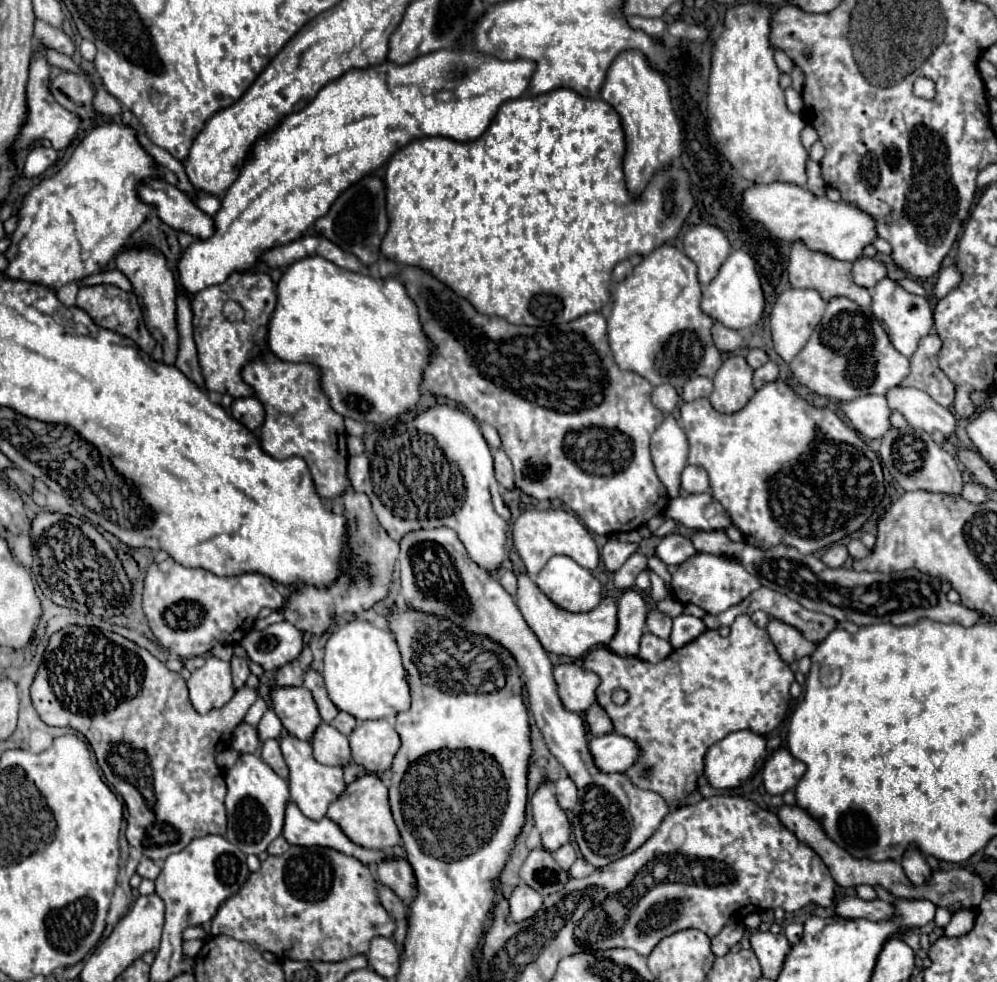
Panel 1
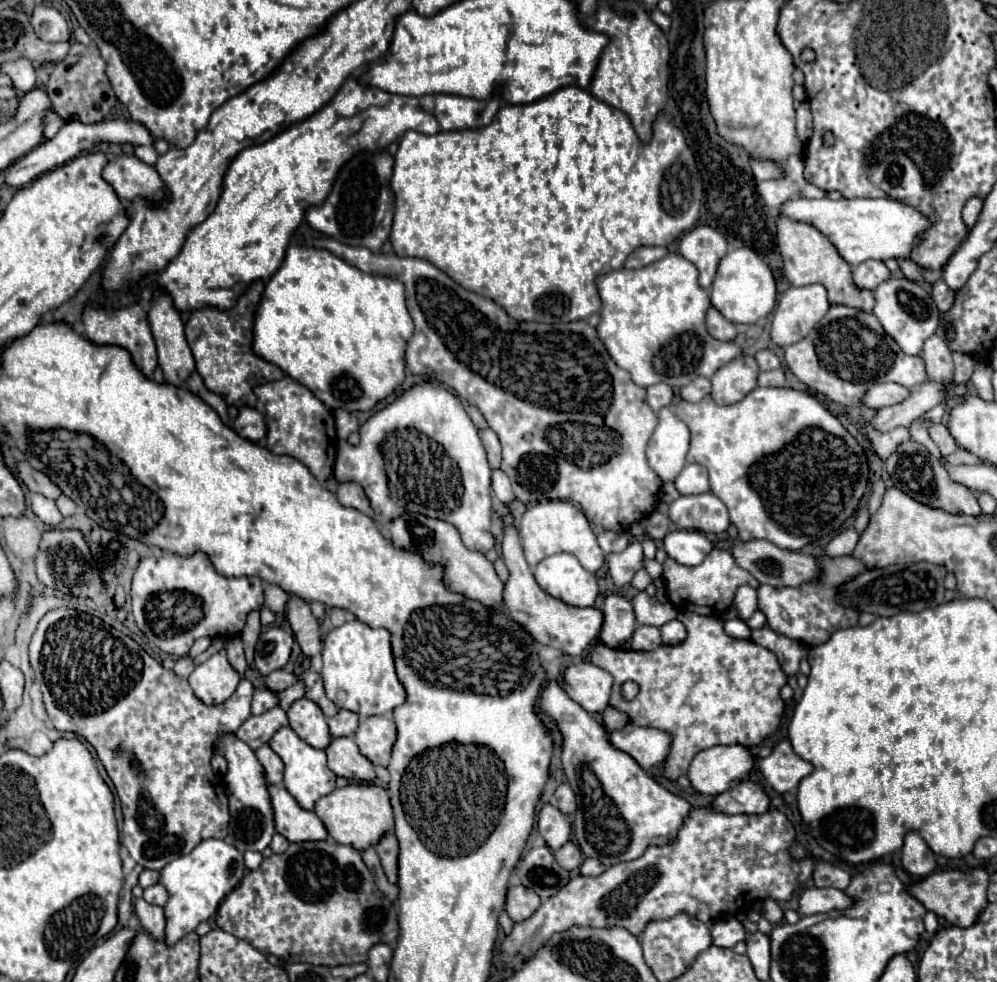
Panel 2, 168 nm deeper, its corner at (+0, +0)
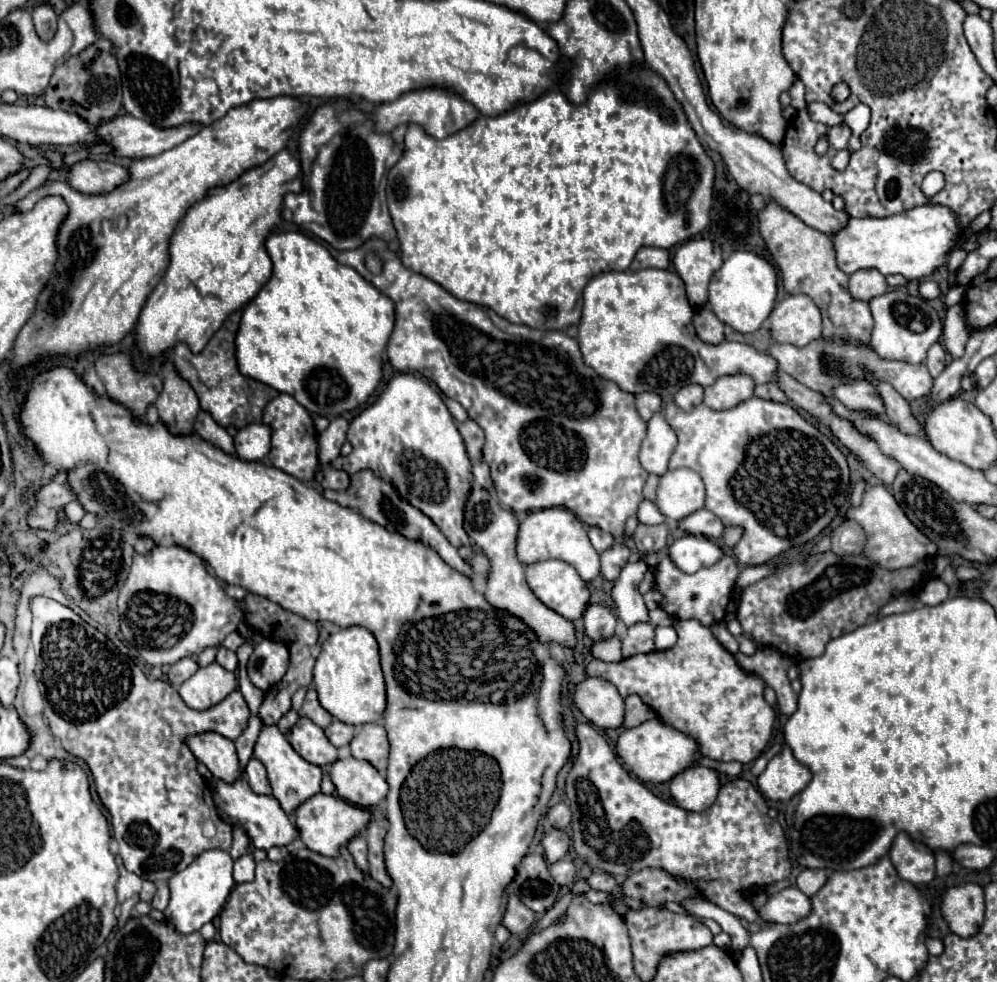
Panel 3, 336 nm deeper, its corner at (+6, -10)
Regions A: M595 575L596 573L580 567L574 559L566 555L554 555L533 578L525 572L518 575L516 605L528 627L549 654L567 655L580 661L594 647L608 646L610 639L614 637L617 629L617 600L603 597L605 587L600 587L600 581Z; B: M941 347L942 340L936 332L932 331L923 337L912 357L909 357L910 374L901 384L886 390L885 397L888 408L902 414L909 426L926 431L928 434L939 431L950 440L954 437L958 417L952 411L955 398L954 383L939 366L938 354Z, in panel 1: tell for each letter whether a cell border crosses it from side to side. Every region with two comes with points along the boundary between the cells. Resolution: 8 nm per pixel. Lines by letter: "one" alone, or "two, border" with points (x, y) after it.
A: two, border (533, 578), (533, 582), (549, 598), (571, 612), (589, 610), (603, 598)
B: two, border (900, 384), (920, 388), (937, 402), (951, 409)

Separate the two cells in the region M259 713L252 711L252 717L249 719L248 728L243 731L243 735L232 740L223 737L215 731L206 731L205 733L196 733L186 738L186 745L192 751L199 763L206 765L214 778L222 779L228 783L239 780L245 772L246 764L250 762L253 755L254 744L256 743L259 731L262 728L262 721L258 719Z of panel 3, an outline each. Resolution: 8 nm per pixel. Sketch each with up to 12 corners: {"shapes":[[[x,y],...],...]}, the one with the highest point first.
{"shapes":[[[252,711],[248,728],[234,740],[239,767],[244,774],[253,755],[262,721]],[[215,731],[185,743],[214,778],[242,777],[236,746]]]}

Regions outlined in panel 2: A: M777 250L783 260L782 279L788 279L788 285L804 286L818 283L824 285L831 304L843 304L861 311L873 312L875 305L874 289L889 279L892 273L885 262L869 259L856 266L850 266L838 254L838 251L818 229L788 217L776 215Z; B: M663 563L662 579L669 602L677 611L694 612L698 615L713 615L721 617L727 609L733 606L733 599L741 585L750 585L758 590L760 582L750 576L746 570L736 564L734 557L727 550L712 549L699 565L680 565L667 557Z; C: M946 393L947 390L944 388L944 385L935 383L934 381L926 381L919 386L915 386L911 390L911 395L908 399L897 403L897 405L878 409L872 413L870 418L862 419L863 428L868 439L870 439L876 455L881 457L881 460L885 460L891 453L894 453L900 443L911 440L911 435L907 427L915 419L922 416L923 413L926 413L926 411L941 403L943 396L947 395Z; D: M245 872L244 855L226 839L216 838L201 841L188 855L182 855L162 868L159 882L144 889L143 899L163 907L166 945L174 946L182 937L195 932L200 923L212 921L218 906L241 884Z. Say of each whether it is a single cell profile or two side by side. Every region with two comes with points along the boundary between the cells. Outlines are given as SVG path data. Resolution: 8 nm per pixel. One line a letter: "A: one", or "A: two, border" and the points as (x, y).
A: two, border (851, 266), (850, 272), (853, 282), (860, 288), (873, 291)
B: one
C: two, border (868, 419), (868, 423), (880, 432), (888, 432), (893, 428), (901, 426), (906, 428)
D: two, border (159, 881), (167, 892), (167, 901), (163, 907)

